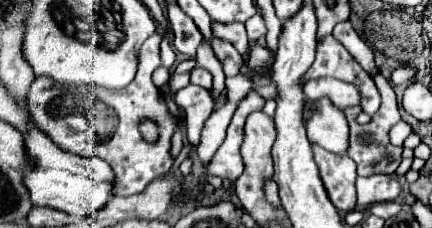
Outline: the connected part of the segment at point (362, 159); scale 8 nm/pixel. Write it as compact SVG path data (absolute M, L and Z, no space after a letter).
M376 74L374 82L382 94L382 106L380 110L372 116L372 120L364 126L358 126L356 117L362 111L360 106L348 107L343 110L349 124L349 148L348 156L356 162L358 166L358 176L372 176L372 174L394 174L396 168L402 162L402 146L392 146L388 140L388 132L390 128L400 122L400 112L398 112L398 102L396 102L396 94L390 86L390 82L382 76Z

